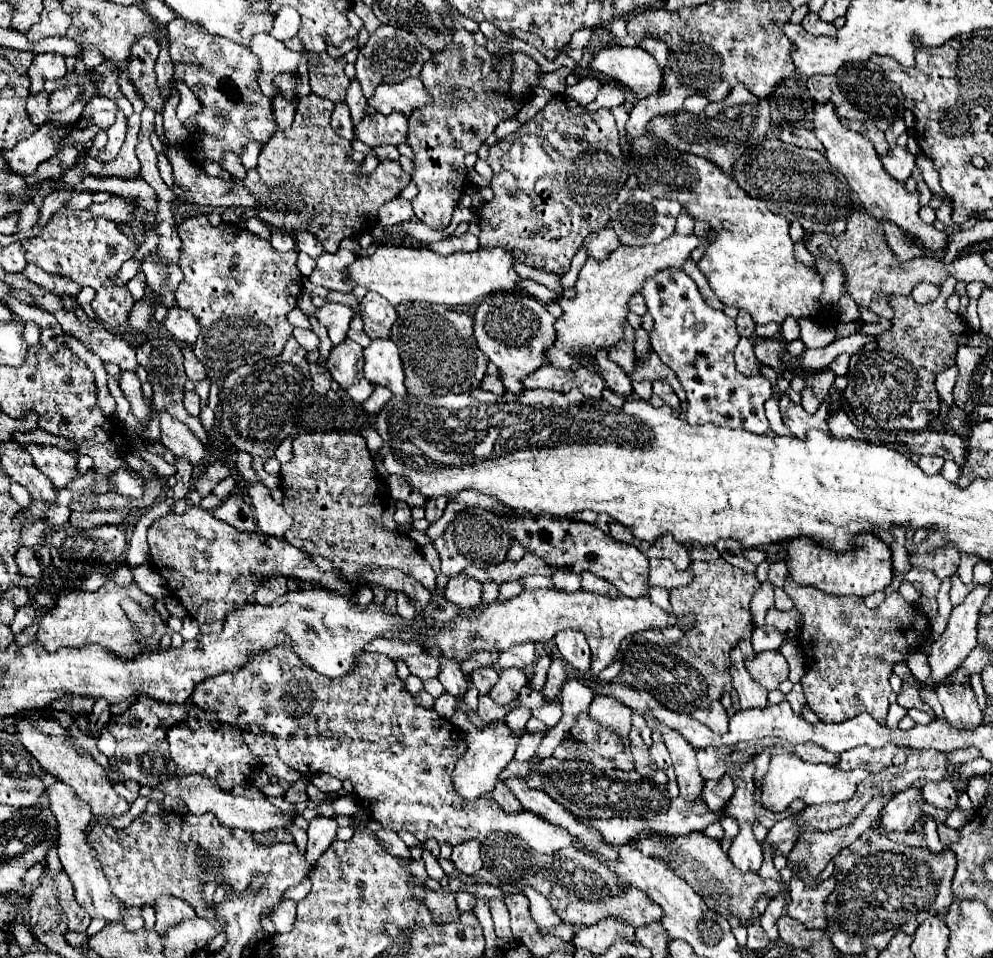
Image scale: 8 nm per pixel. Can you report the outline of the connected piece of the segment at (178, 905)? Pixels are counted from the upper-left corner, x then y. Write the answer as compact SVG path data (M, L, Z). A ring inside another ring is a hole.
M161 896L155 904L155 914L157 914L157 924L155 924L155 932L163 934L163 930L169 930L175 922L183 922L185 918L195 918L195 910L179 900L179 898L171 898L171 896Z

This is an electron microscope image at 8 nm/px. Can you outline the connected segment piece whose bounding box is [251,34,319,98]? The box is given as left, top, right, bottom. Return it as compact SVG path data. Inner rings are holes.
M257 34L251 42L251 52L259 56L261 60L261 72L259 72L259 86L261 92L267 98L275 98L277 86L275 78L279 74L291 74L295 76L301 60L307 62L307 66L319 68L319 56L311 52L291 52L283 42L275 40L269 34Z

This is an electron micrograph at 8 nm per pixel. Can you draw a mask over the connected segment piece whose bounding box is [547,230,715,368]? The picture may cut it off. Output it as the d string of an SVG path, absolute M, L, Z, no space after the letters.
M707 230L703 238L699 238L695 232L693 234L673 232L671 238L659 244L619 246L605 258L605 262L595 262L595 258L589 256L575 282L577 296L571 300L559 296L557 300L563 308L563 316L555 324L557 340L547 350L549 364L557 368L573 368L577 364L587 366L587 360L595 358L599 348L609 348L615 342L623 340L623 324L627 322L629 298L635 292L643 290L643 282L655 276L659 270L683 268L683 264L691 258L691 252L701 242L705 240L711 242L713 238L715 238L715 230Z

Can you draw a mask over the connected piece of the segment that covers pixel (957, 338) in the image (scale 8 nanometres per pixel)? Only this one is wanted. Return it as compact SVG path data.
M950 277L941 286L941 294L937 300L929 304L917 304L913 296L889 296L889 302L895 310L891 328L877 334L869 346L863 346L863 350L857 350L851 354L851 364L847 372L847 388L843 392L845 400L851 406L853 420L859 428L877 430L877 432L895 432L895 430L907 430L907 432L919 432L933 424L933 420L939 414L939 392L935 390L935 376L951 366L955 362L957 348L961 344L969 344L973 332L967 334L965 320L947 310L945 300L955 291L957 280Z

